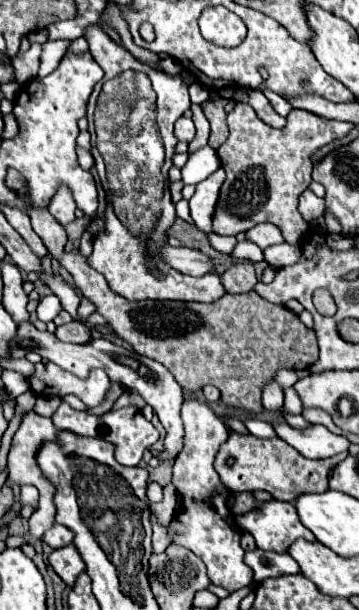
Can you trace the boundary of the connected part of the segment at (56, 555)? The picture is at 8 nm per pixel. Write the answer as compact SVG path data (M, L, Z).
M68 544L68 546L60 548L60 550L54 550L50 554L50 564L56 570L56 574L68 586L74 586L76 580L78 580L78 576L84 572L84 560L80 558L78 550L72 544Z

